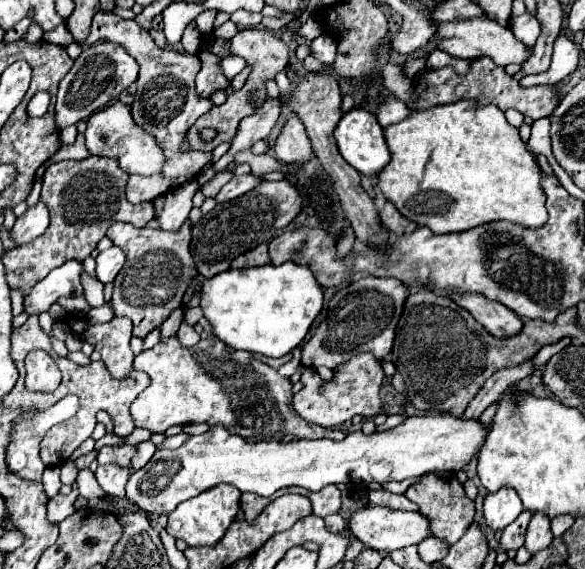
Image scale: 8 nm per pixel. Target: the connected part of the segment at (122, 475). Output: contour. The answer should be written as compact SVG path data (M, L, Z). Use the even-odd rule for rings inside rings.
M99 465L97 473L95 473L99 485L111 497L125 497L125 483L127 483L129 475L131 475L131 471L121 465Z

